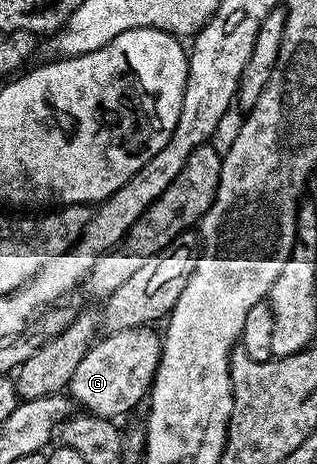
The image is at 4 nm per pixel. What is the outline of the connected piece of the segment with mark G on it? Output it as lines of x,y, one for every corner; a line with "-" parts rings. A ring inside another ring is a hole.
155,328
127,329
99,338
86,351
82,363
74,370
67,392
71,400
81,410
94,417
120,419
123,413
128,413
136,404
143,402
149,396
152,380
160,362
160,342
162,340

